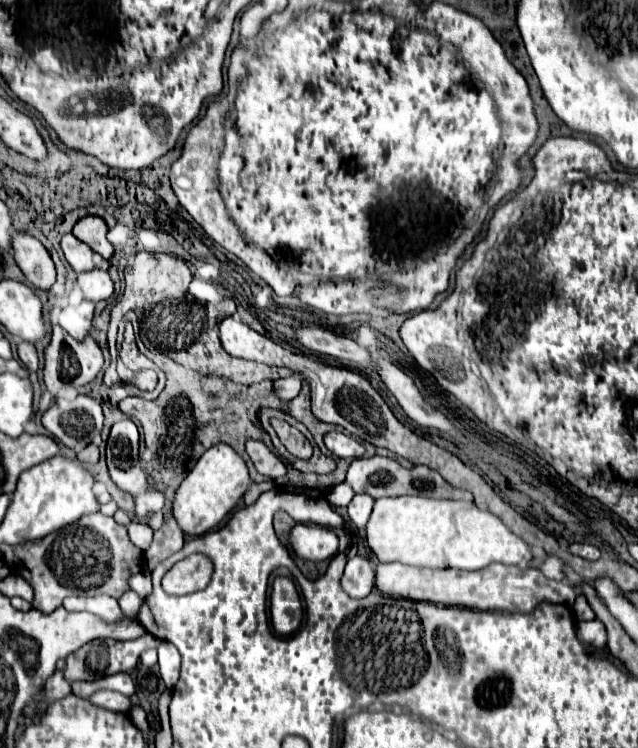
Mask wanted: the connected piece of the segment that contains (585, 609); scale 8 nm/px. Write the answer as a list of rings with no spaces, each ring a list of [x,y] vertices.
[[[578,594],[572,610],[574,610],[574,616],[576,616],[578,622],[580,622],[580,620],[594,620],[594,618],[596,618],[596,614],[594,614],[592,606],[588,604],[588,600],[584,598],[584,594]]]

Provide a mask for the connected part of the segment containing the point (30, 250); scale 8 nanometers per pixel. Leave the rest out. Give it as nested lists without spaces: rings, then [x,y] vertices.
[[[12,232],[12,254],[26,278],[42,290],[48,290],[56,280],[54,262],[40,240],[26,232]]]

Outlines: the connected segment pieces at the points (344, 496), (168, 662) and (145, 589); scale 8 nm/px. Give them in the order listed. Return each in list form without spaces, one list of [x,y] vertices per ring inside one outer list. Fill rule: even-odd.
[[[342,482],[342,484],[338,484],[338,486],[332,488],[332,492],[326,496],[326,500],[332,506],[348,506],[348,502],[352,500],[352,496],[354,496],[352,488],[346,482]]]
[[[160,642],[158,666],[160,666],[160,674],[162,674],[166,688],[172,690],[174,684],[178,682],[178,672],[180,672],[180,652],[176,650],[176,646],[172,646],[168,642]]]
[[[146,570],[134,574],[134,578],[128,580],[128,584],[134,592],[138,592],[140,598],[146,598],[152,592],[152,580],[150,580],[150,574]]]

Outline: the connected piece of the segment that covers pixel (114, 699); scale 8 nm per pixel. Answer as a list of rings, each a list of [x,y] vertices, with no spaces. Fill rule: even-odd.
[[[100,690],[96,692],[92,698],[90,698],[96,706],[100,708],[108,708],[108,710],[114,710],[114,712],[124,712],[128,714],[132,710],[132,702],[128,696],[122,696],[118,692],[110,692],[110,690]]]

